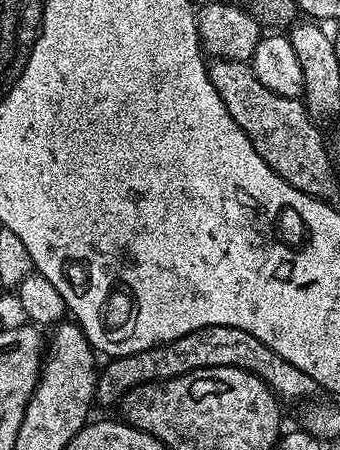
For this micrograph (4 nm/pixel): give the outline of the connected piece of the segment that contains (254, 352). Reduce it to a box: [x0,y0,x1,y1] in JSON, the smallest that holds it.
[95,327,321,405]

